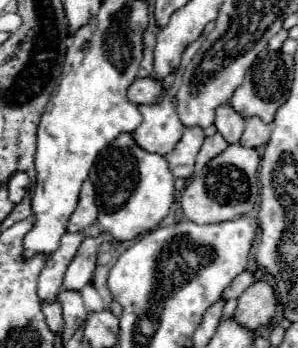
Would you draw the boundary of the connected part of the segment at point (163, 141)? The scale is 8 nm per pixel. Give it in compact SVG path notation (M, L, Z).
M164 97L156 105L140 105L138 107L144 121L142 125L132 133L134 141L148 153L166 155L172 151L172 145L180 141L184 127L180 125L178 113L170 101L170 97Z

